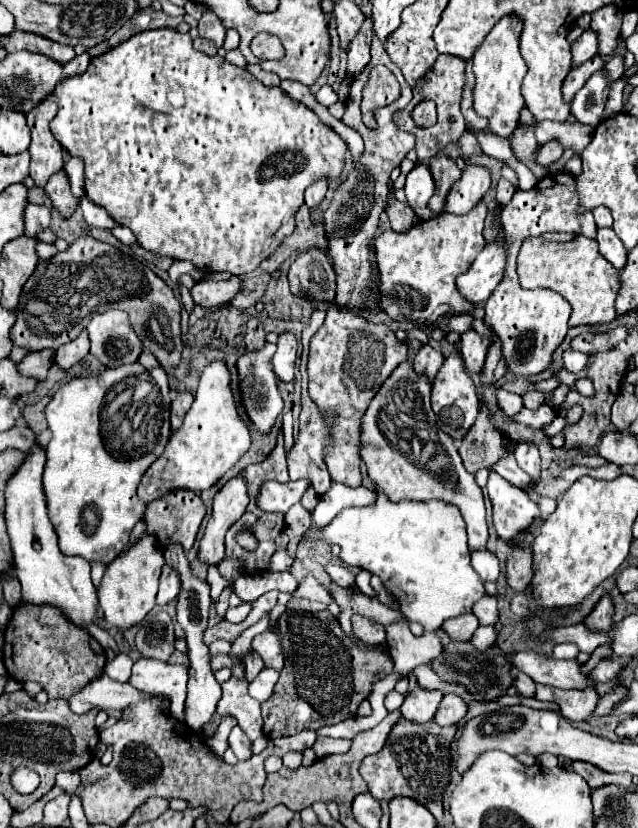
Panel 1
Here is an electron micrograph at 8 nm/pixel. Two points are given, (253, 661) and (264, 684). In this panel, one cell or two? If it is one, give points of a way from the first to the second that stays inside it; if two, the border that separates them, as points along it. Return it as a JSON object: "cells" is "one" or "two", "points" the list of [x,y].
{"cells":"two","points":[[249,683],[265,667]]}

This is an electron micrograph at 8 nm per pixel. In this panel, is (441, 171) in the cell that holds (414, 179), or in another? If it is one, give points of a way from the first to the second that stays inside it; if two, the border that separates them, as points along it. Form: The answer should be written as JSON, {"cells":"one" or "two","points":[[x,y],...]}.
{"cells":"two","points":[[427,163],[427,167],[430,169],[430,174],[434,179],[434,194],[432,194],[432,197],[430,198],[429,207],[434,212],[439,213]]}

